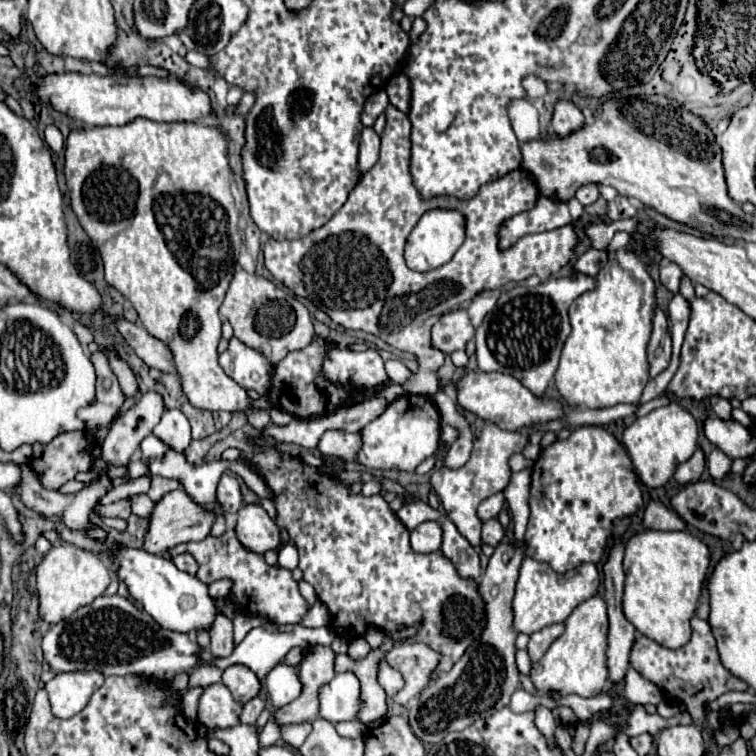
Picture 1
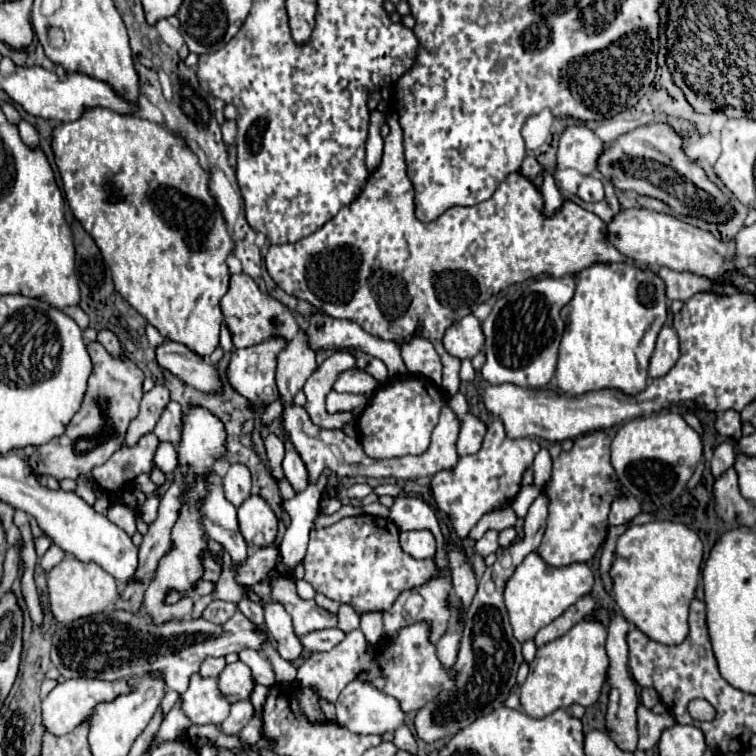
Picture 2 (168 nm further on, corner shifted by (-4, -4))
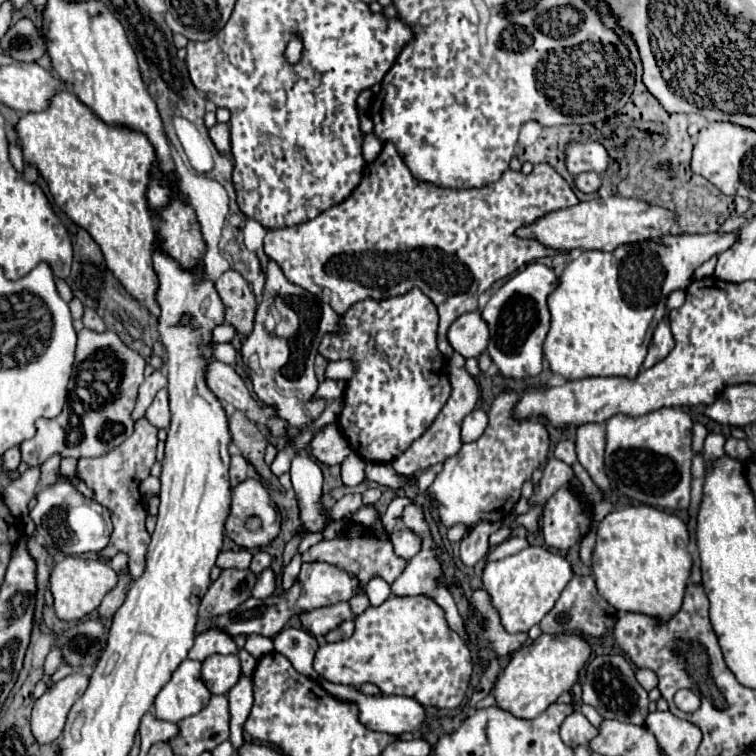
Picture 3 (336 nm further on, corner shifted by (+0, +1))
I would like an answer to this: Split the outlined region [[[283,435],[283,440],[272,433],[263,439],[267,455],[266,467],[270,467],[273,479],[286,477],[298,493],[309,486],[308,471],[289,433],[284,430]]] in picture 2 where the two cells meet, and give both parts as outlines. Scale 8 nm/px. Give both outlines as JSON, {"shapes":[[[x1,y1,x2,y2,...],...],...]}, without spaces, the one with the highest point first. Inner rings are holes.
{"shapes":[[[284,430,283,444,285,446,285,456,281,465,283,477,286,477,295,492,304,491,309,486,308,471,302,457,296,451,289,433]],[[268,434,263,439,266,449,267,463,266,467,270,467,273,479,283,478,283,470,281,469,282,462,285,456,285,446,283,440,278,438,276,434]]]}

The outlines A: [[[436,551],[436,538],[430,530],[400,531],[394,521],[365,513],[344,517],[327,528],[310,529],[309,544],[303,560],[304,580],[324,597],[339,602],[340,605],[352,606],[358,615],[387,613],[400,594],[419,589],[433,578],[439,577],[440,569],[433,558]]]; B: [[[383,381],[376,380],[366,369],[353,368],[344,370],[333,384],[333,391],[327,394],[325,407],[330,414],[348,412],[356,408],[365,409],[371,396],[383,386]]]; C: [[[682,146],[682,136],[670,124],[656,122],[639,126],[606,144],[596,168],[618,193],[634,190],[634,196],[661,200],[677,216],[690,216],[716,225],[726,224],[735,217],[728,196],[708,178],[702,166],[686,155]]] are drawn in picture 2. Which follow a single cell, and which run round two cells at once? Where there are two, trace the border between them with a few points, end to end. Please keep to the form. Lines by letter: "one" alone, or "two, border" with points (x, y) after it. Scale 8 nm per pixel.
A: two, border (401, 531), (398, 535), (398, 541), (405, 551), (418, 559), (432, 557)
B: two, border (333, 391), (366, 394), (370, 397)
C: one

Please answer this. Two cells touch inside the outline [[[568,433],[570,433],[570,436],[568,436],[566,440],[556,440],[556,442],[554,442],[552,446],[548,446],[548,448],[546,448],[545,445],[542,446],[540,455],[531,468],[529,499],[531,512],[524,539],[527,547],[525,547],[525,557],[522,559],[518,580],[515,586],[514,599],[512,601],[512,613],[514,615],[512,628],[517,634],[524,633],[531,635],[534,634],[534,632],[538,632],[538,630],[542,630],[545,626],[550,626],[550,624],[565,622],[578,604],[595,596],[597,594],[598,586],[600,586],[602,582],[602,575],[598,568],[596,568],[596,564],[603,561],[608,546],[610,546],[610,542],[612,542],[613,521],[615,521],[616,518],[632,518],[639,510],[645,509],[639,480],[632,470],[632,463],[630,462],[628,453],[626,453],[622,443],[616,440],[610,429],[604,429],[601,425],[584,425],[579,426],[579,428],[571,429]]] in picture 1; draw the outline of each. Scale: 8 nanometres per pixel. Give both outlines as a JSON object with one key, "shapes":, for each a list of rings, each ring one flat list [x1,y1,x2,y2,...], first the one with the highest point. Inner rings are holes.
{"shapes":[[[584,425,579,426,579,428,574,428,569,430,570,436,566,440,556,440,552,446,542,446,540,455,538,459,535,460,533,467,531,468,531,485,530,485,530,517,527,524,527,529,525,532,525,542,527,547,525,547,525,557,536,559,537,562,545,562,548,564,552,570,558,573,568,572,568,570,573,570,577,568,580,564,586,562,592,562,594,565,603,561,612,542,612,526,613,521,616,518,623,517,634,517,637,512,645,509,643,504,643,495,642,490,640,489,639,480,635,472,632,470,632,463,628,453,626,453,625,448,622,446,622,443,616,440,615,436,611,433,610,429,604,429,601,425]],[[524,557,512,601,514,632,531,635,550,624,565,622,578,604,597,594,601,582,602,575,592,562,580,564,568,572,558,573,545,562,537,562,536,559]]]}

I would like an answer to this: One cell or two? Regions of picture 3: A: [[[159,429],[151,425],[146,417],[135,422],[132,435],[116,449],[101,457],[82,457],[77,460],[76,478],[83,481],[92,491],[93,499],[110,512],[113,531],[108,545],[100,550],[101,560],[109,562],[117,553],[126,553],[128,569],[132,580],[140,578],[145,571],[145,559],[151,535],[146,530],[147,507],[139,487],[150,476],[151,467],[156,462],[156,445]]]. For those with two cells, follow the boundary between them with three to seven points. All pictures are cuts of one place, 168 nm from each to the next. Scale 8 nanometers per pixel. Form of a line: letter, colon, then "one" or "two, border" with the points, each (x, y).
A: one

